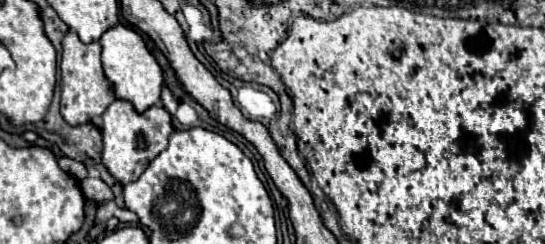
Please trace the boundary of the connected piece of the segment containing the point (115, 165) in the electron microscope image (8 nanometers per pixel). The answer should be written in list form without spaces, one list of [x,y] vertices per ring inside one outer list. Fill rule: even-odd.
[[[115,99],[107,111],[103,113],[103,163],[117,181],[123,185],[139,179],[139,175],[147,169],[147,165],[167,147],[167,137],[173,133],[171,115],[161,105],[149,107],[139,115],[127,99]]]

